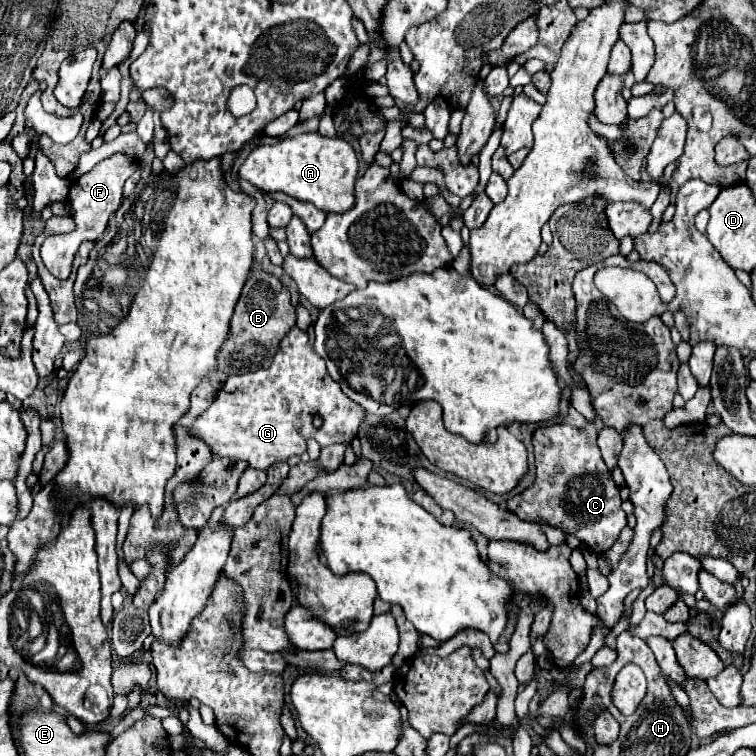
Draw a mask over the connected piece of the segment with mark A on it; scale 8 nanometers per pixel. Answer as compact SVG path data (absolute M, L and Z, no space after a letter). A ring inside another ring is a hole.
M320 132L298 134L274 146L256 146L240 166L240 178L252 182L264 192L286 192L298 200L316 204L324 212L346 212L354 206L354 182L358 160L354 148L342 138L326 138Z

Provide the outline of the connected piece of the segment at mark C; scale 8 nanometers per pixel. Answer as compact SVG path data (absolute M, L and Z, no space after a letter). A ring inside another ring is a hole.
M568 404L564 422L538 428L532 434L536 478L522 494L508 500L508 510L526 522L546 520L568 530L594 554L604 554L626 528L626 512L620 508L620 490L596 446L596 434L596 422L586 420L572 404Z

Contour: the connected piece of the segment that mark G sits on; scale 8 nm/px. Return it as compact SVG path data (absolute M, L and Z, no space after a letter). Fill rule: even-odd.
M292 328L270 368L230 376L212 406L194 422L192 432L204 438L214 454L246 460L252 468L266 470L292 454L304 454L308 438L314 438L320 446L352 442L362 416L364 410L328 376L324 360L308 344L308 334ZM314 416L322 418L320 428L312 426Z

